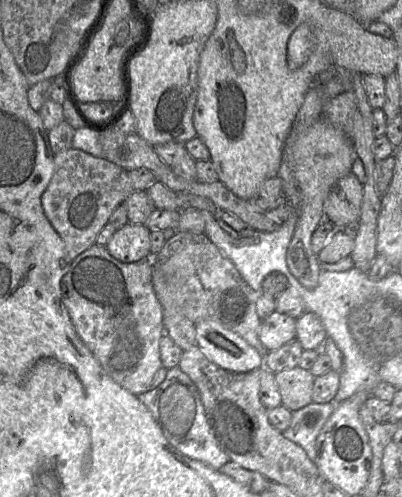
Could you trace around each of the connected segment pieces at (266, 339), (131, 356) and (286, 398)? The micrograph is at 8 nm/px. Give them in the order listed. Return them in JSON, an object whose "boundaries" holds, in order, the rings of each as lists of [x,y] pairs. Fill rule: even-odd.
{"boundaries":[[[[275,310],[261,321],[258,337],[267,351],[276,350],[296,339],[296,319]]],[[[94,243],[71,262],[61,280],[61,295],[79,338],[114,382],[136,396],[163,382],[168,369],[160,359],[159,344],[164,325],[162,307],[152,284],[152,257],[123,263],[115,259],[105,246]]],[[[296,366],[274,374],[281,396],[281,405],[291,412],[312,402],[312,390],[315,377],[310,370]]]]}

